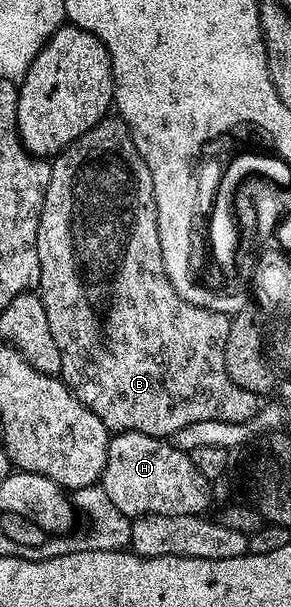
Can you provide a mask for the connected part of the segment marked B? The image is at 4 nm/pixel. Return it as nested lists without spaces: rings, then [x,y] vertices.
[[[119,116],[102,118],[99,124],[83,132],[83,136],[79,136],[52,159],[51,180],[47,184],[47,192],[39,216],[37,251],[41,269],[39,293],[43,300],[43,308],[47,308],[47,324],[51,324],[51,336],[55,336],[55,344],[59,344],[61,357],[59,377],[88,410],[95,412],[95,416],[103,420],[103,424],[109,431],[143,432],[147,436],[168,439],[175,432],[179,432],[179,428],[187,428],[187,424],[195,424],[195,420],[246,422],[257,415],[258,395],[247,392],[247,388],[239,388],[239,384],[235,384],[235,380],[227,376],[225,349],[227,340],[231,336],[230,315],[211,312],[207,308],[183,300],[183,296],[175,292],[175,288],[171,286],[171,280],[167,278],[167,272],[163,268],[163,251],[159,248],[157,205],[151,184],[151,172],[143,156],[139,156],[139,148],[135,148],[133,133]]]

